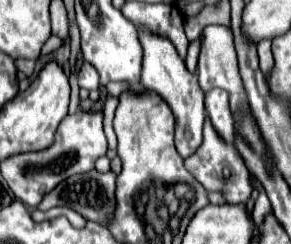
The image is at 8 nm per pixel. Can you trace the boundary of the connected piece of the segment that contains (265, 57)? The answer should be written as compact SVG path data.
M261 40L257 46L259 46L259 68L263 74L267 74L267 72L271 72L271 64L273 64L271 40Z

